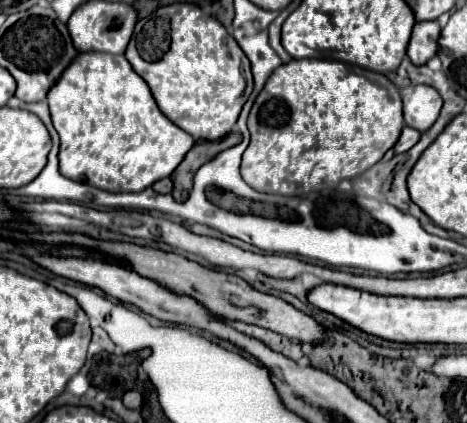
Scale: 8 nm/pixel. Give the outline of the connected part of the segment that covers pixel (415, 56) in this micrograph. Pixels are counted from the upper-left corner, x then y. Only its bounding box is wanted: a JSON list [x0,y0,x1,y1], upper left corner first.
[407,20,441,66]

